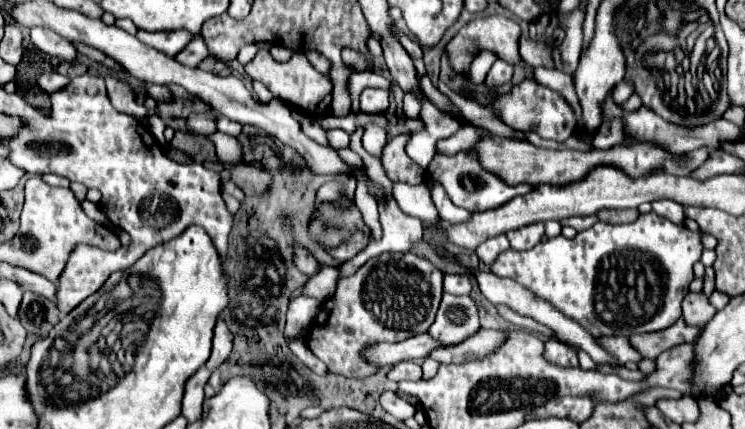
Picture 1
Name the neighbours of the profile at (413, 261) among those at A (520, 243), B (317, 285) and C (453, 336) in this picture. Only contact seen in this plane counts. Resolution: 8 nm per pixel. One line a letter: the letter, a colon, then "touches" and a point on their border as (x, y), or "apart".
A: apart
B: touches (334, 291)
C: touches (436, 311)

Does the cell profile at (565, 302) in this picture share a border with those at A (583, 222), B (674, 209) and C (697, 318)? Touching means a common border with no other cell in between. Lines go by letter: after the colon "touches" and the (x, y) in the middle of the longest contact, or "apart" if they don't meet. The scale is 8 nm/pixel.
A: touches (588, 228)
B: touches (667, 218)
C: touches (681, 304)

